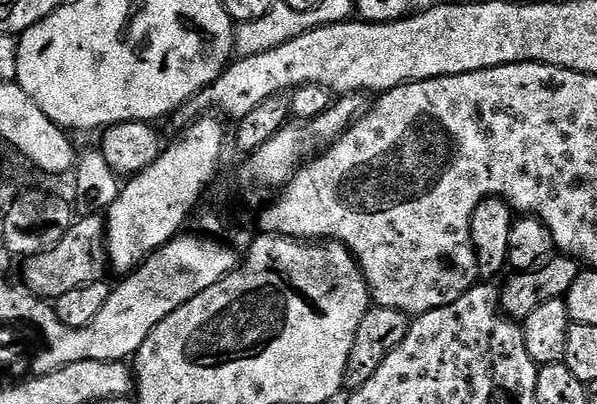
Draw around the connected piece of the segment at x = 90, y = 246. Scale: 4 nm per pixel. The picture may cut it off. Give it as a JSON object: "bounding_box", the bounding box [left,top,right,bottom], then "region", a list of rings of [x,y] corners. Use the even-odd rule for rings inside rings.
{"bounding_box":[24,216,107,299],"region":[[[104,216],[81,217],[66,230],[61,242],[46,253],[34,255],[24,262],[24,288],[35,297],[56,299],[75,291],[75,287],[96,285],[107,273],[107,221]]]}

